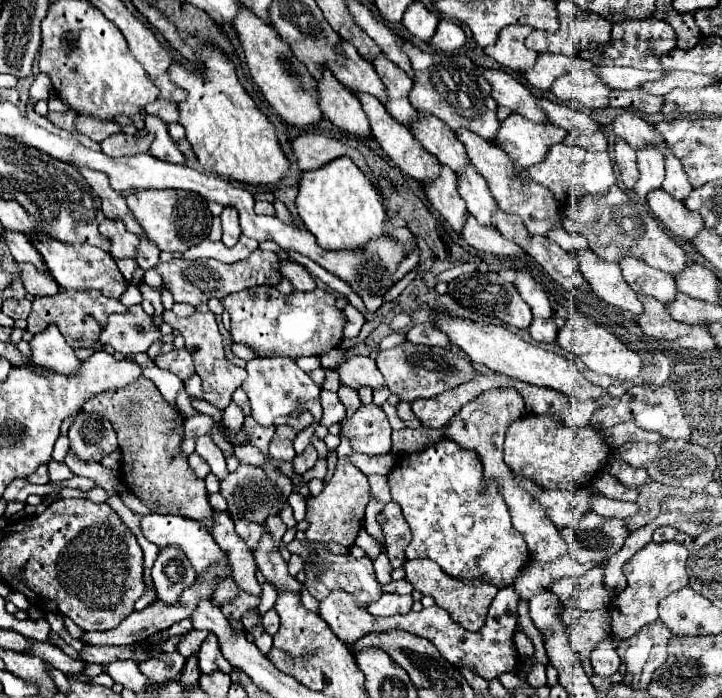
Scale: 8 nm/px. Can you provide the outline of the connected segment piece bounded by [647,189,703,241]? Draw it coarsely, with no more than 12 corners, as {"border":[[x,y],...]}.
{"border":[[663,189],[651,191],[651,213],[681,241],[691,241],[703,227]]}

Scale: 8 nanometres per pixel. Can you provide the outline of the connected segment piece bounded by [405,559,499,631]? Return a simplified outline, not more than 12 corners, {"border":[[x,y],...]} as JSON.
{"border":[[429,559],[405,563],[407,581],[455,623],[479,631],[497,587],[459,581]]}

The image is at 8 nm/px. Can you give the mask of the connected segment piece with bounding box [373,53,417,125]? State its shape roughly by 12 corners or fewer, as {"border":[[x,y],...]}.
{"border":[[385,53],[373,65],[385,85],[385,109],[403,125],[415,121],[413,79]]}

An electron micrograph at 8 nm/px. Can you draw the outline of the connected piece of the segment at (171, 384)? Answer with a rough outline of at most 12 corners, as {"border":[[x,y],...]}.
{"border":[[131,355],[145,365],[143,375],[151,379],[161,395],[175,405],[183,383],[177,375],[153,365],[145,355]]}

